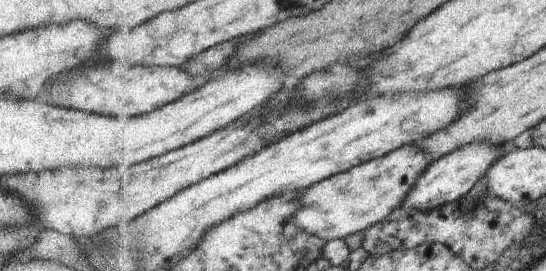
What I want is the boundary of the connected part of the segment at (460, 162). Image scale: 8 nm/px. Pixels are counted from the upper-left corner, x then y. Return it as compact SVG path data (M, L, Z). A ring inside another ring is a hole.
M488 140L483 142L474 142L465 145L464 148L457 149L452 153L442 156L420 176L418 183L409 193L407 200L403 203L402 209L391 213L388 219L397 220L404 210L408 208L421 209L422 211L433 210L442 204L447 204L468 194L468 191L487 175L490 166L497 162L504 154L511 151L511 146L506 144L493 144Z

